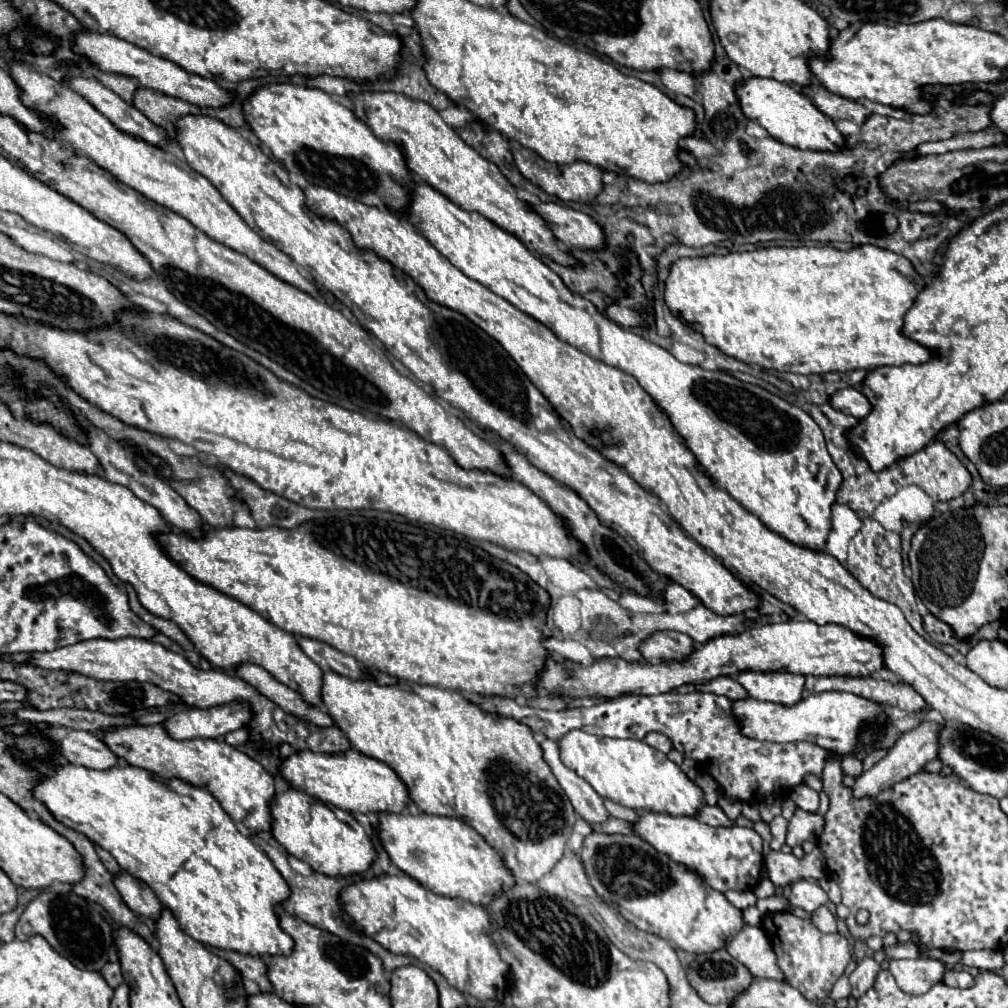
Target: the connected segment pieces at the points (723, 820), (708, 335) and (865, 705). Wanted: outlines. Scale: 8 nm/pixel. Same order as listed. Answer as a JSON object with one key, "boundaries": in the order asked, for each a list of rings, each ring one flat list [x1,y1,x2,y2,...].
{"boundaries":[[[708,804,696,814,696,818,698,818,700,822,704,822,704,824,710,824,710,826,734,826,734,824,736,824,734,820,730,820,730,818,722,812,720,806,708,806]],[[866,244,866,246,854,246,850,250,836,250,832,246,812,246,812,248,758,248,754,252,734,252,726,256,708,256,708,258,680,258,674,262,670,276,666,280,666,294,664,300,668,308,686,324,694,326,694,330,702,332,708,344,718,346,724,354,738,358,746,364,756,364,764,370,776,370,776,372,794,372,794,374,824,374,824,372,852,372,852,370,872,370,878,366,902,366,902,364,924,364,930,358,936,356,934,350,906,338,902,334,904,326,904,314,914,304,920,288,926,288,924,278,914,270,912,262,900,254,894,254,890,250]],[[820,692,812,694,792,708,772,704,772,702,760,702,752,698,734,700,732,702,732,714,740,724,740,732,754,740,770,740,770,742,814,742,826,750,832,750,836,754,848,754,854,750,858,742,858,732,862,724,866,722,886,722,888,716,882,712,882,706,866,700,856,694,846,692]]]}

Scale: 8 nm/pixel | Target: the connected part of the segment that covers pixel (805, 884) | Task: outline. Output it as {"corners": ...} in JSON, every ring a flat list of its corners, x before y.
{"corners":[[798,880,798,882,794,882,790,886,790,896,788,898,790,898,790,902,794,906,800,906,800,908,804,908,808,912,814,912,822,904,826,904,828,894,814,880]]}

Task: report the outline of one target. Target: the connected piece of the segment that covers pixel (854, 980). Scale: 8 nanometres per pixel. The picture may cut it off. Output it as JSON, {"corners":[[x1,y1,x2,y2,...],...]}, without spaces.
{"corners":[[864,958,862,962,858,962,858,968,850,974,850,986,852,986,852,996,860,998,862,994,866,994,876,980,876,974,880,972,880,964,872,958]]}

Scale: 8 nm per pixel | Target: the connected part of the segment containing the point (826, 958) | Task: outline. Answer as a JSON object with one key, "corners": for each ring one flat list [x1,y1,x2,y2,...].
{"corners":[[790,912,766,914,762,920,762,930,772,942,778,958,778,968,782,970,786,982,798,988,808,1000,824,1000,830,994,834,982,844,974,848,962,852,960,850,946,844,936,840,936,838,932,824,934,810,920,796,918]]}

